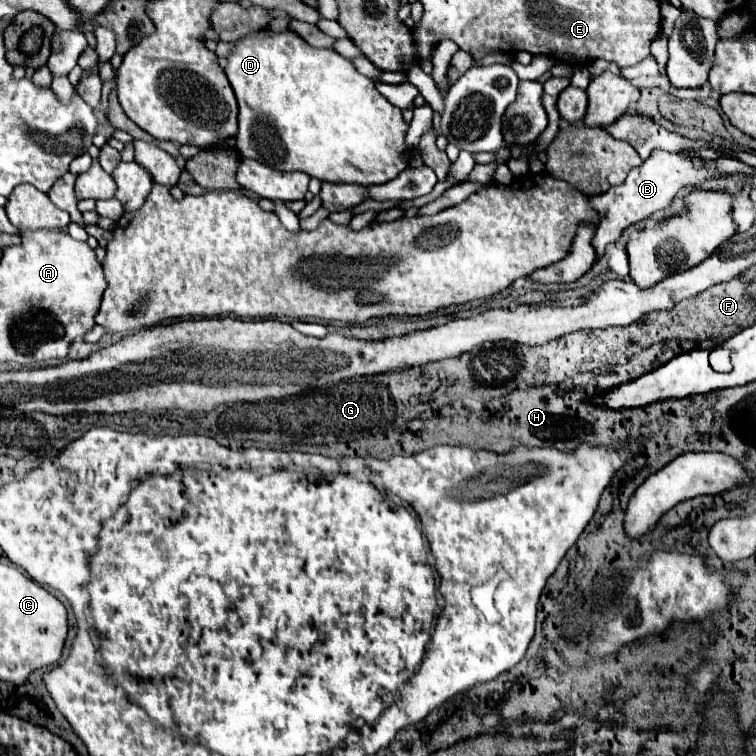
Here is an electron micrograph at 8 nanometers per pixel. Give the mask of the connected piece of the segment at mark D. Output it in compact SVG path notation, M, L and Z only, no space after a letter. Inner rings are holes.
M263 26L261 30L249 32L243 38L239 38L237 42L233 42L233 48L227 56L227 66L225 66L225 74L229 78L229 84L237 96L239 102L239 132L237 132L237 152L243 158L251 158L257 162L263 162L275 170L299 170L305 172L309 176L319 178L321 182L349 182L349 184L361 184L361 186L373 186L373 184L385 184L389 180L393 180L401 170L405 170L407 160L411 156L411 152L405 146L405 132L407 132L407 124L401 116L401 110L395 108L387 98L383 98L377 88L375 82L363 74L357 72L357 68L353 66L351 60L343 58L341 54L337 54L335 50L329 48L311 48L299 34L295 34L293 30L283 30L283 32L269 32L269 26Z

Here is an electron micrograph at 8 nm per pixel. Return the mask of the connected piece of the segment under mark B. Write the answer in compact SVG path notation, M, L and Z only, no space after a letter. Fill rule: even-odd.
M661 150L653 152L641 166L633 168L627 174L623 184L613 186L607 194L591 196L591 206L601 214L601 226L597 228L597 232L593 236L593 246L597 250L597 258L603 256L605 246L609 242L619 240L621 232L627 226L651 216L657 210L667 208L671 204L671 200L675 198L675 194L679 192L679 188L683 188L683 186L699 186L703 180L713 178L713 176L721 176L721 174L713 168L711 160L705 160L705 168L695 170L691 160L681 156L681 154L671 154L671 152L661 152Z

